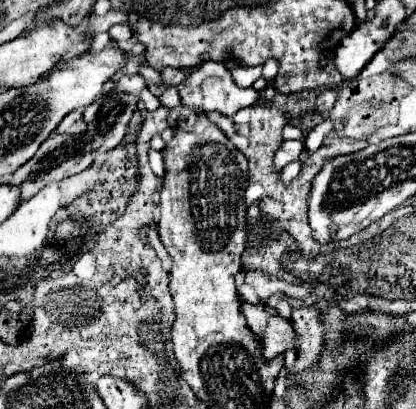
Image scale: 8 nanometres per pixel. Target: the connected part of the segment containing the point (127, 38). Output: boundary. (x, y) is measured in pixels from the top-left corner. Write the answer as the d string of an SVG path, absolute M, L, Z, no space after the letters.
M126 23L124 25L114 25L112 29L110 29L110 37L124 49L124 47L128 47L134 39L134 35L132 35L132 29L128 29L126 27Z

